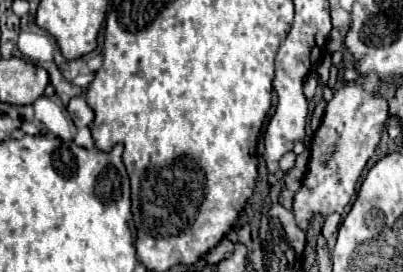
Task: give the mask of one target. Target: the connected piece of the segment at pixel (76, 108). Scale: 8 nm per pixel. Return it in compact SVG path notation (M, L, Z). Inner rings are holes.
M77 96L77 98L71 98L71 102L67 104L67 112L69 112L69 118L73 120L73 124L77 128L81 126L91 126L93 122L93 110L87 106L85 98L83 96Z

